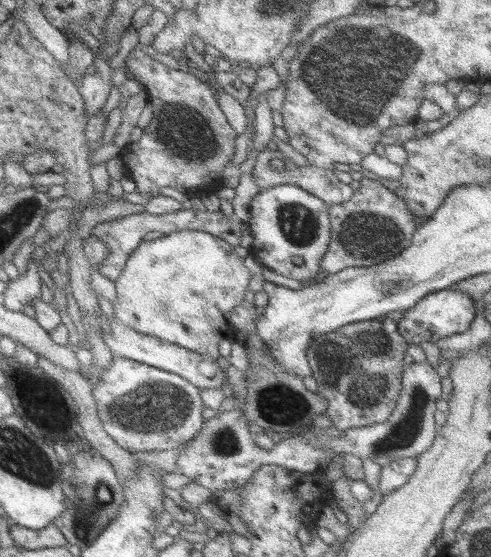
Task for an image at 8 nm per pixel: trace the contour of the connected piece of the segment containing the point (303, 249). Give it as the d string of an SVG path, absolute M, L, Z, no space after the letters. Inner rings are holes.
M286 184L269 190L262 191L252 198L250 202L250 224L251 234L254 241L250 247L254 258L276 274L281 274L286 278L294 278L303 284L316 282L325 275L320 268L320 260L326 254L326 249L331 239L331 220L328 212L329 205L317 196L312 196L309 192ZM296 258L302 260L302 264L296 264Z

